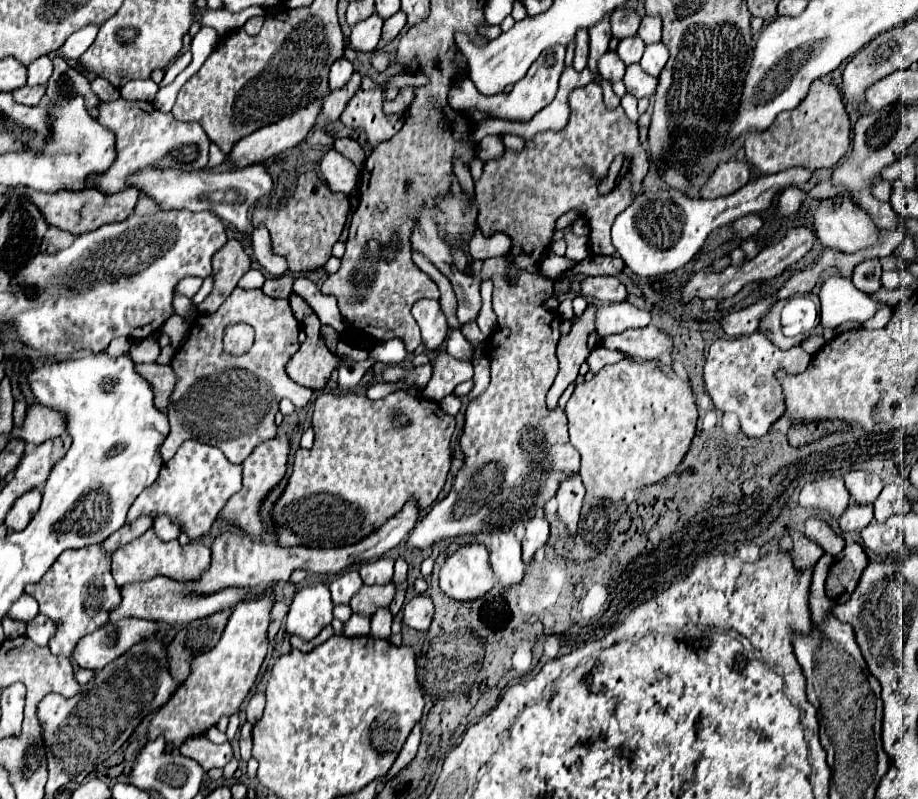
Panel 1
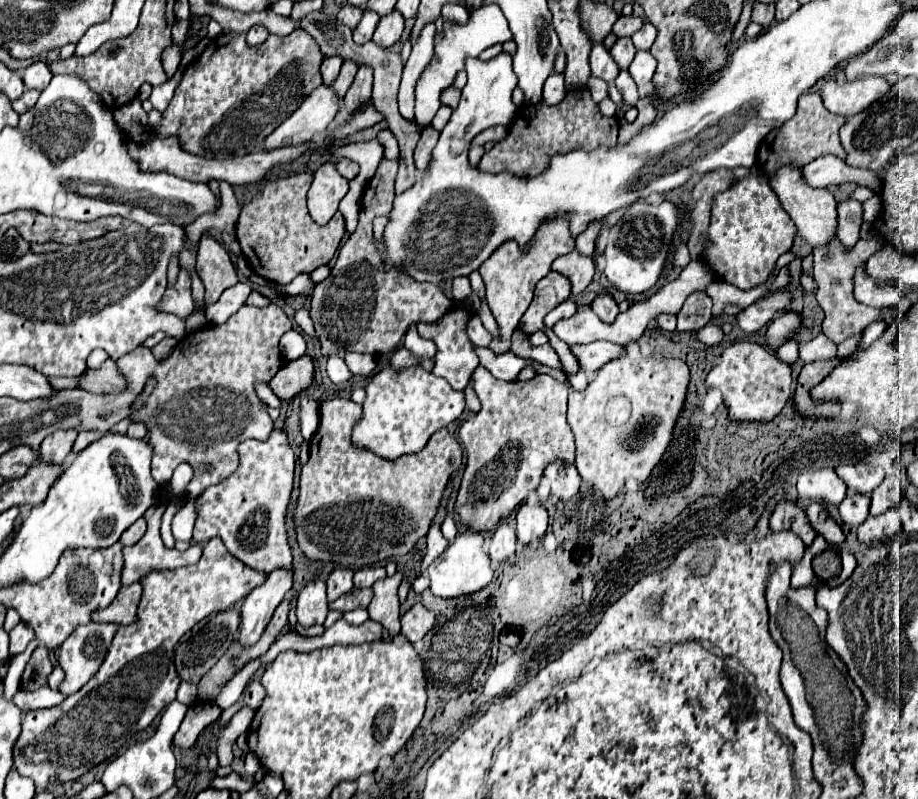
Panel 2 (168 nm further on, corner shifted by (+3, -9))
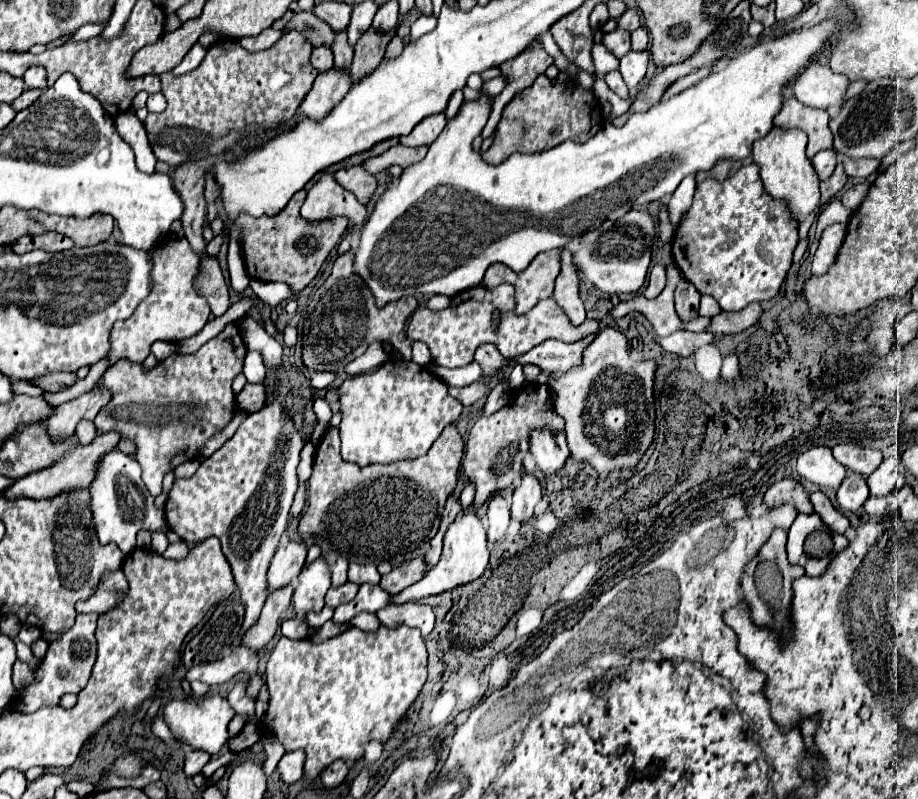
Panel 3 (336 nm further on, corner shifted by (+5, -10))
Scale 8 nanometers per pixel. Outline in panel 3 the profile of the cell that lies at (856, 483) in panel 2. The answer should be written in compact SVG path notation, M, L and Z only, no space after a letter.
M836 444L832 452L842 466L846 466L848 470L860 472L866 478L880 466L880 460L882 460L880 450L866 448L860 444Z

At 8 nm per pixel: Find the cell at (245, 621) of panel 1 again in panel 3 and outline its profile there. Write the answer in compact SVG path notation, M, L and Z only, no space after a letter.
M282 540L280 542L272 558L272 564L268 568L268 592L282 588L284 584L292 584L298 578L306 562L306 552L308 552L308 546L304 540Z

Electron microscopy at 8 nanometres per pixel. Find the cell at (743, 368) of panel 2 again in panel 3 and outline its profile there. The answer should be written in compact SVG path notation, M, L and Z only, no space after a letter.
M734 352L728 354L728 356L724 356L724 362L722 362L722 378L724 380L738 380L740 378L738 356Z

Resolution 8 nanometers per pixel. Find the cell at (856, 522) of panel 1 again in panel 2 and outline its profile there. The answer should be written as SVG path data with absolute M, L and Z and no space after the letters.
M848 495L840 503L840 519L848 527L858 527L868 519L870 497L868 495Z

